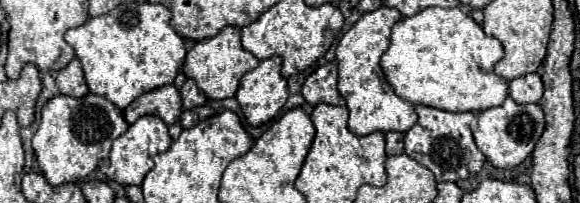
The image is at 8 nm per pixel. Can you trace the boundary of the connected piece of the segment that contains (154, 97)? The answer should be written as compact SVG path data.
M170 83L170 85L164 85L164 87L152 89L152 91L140 95L138 99L134 99L124 109L124 117L132 125L142 115L158 115L158 117L162 117L162 121L166 125L172 125L180 119L182 111L184 109L182 109L180 91L176 89L176 85Z

